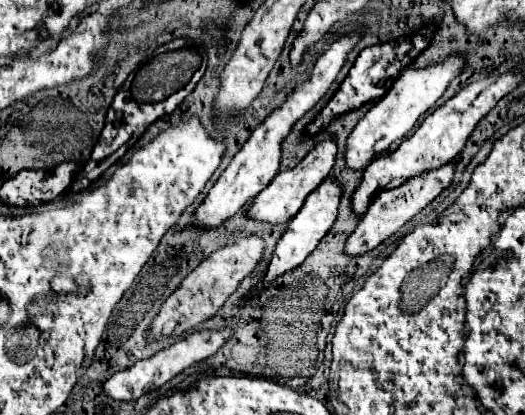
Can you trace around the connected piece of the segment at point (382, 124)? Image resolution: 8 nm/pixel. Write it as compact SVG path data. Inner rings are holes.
M452 55L452 57L448 57L446 61L442 61L438 65L402 73L394 81L390 91L372 105L372 109L360 119L360 123L348 135L346 153L344 153L346 167L354 169L354 171L362 171L366 165L372 163L372 159L378 153L384 153L394 141L404 139L406 133L416 125L420 115L424 115L442 97L442 93L446 91L448 83L456 75L460 75L462 67L464 67L464 59L460 55Z

